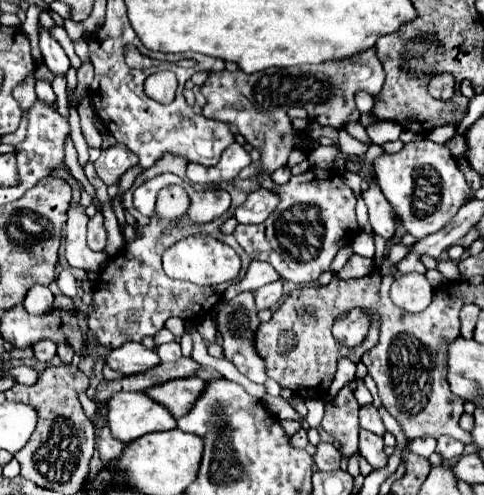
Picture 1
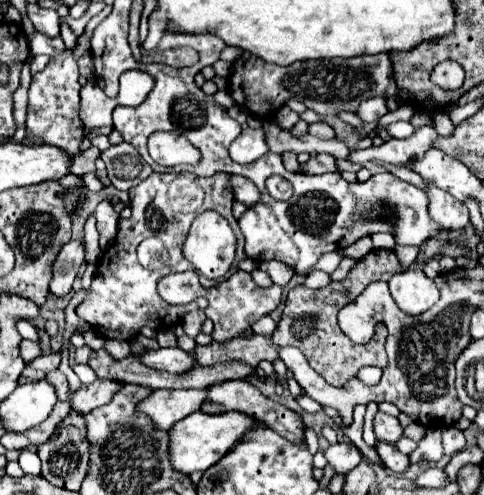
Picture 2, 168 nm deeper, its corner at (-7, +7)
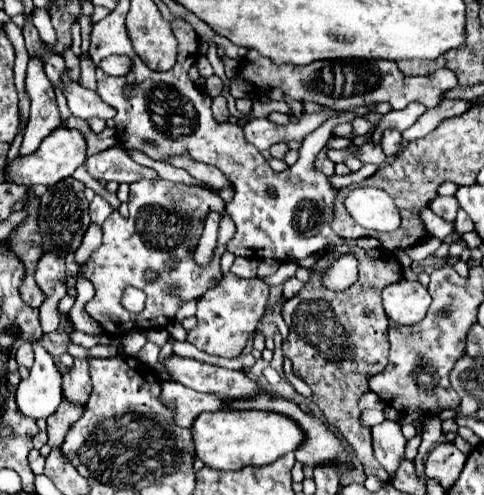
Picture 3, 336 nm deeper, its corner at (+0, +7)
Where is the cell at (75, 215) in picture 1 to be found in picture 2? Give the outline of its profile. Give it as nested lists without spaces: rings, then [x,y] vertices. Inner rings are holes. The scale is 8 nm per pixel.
[[[82,240],[66,242],[54,262],[54,278],[50,282],[50,292],[56,296],[66,296],[72,290],[72,282],[82,264],[84,264],[84,242]]]

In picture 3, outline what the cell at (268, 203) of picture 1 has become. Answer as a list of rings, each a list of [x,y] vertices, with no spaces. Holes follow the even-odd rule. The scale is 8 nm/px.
[[[183,154],[183,156],[173,156],[173,158],[167,160],[167,164],[175,166],[175,168],[187,170],[191,176],[195,176],[197,180],[209,184],[213,190],[221,190],[223,186],[229,184],[229,180],[223,176],[221,170],[217,170],[217,168],[213,168],[213,166],[209,166],[209,164],[197,162],[197,160],[193,160],[191,156],[187,156],[187,154]]]

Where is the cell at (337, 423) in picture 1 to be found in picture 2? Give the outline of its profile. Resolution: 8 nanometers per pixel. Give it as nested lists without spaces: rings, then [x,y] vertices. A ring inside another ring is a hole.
[[[342,442],[342,444],[330,446],[326,450],[326,460],[328,460],[328,464],[334,466],[336,474],[346,474],[354,466],[358,466],[358,462],[362,460],[362,454],[352,442]]]

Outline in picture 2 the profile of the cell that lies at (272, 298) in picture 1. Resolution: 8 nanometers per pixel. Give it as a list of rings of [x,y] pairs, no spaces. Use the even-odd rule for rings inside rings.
[[[240,270],[234,272],[228,280],[216,284],[214,288],[206,290],[206,298],[208,298],[208,308],[206,308],[206,316],[214,322],[214,332],[212,338],[218,342],[224,340],[232,340],[236,336],[240,336],[246,328],[250,328],[260,316],[270,314],[282,300],[282,286],[272,284],[270,288],[258,288],[250,276],[242,274]]]

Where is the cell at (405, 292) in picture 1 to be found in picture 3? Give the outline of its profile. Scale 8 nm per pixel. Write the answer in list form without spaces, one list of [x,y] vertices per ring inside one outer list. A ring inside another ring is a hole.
[[[399,280],[383,290],[383,308],[385,314],[399,326],[419,324],[429,308],[429,292],[419,282]]]

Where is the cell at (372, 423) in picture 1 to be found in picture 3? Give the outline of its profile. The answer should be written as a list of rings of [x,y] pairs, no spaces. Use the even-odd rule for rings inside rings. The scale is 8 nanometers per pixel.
[[[385,420],[383,424],[373,426],[371,432],[373,432],[375,458],[381,462],[381,466],[393,478],[393,474],[399,468],[399,462],[403,460],[405,444],[407,444],[407,440],[405,440],[405,436],[401,432],[401,424]]]

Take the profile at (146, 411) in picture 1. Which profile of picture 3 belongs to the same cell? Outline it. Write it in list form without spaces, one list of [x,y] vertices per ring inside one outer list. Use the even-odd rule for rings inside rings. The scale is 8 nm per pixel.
[[[163,382],[161,402],[169,404],[169,408],[173,408],[177,416],[177,424],[189,430],[193,428],[193,422],[201,412],[215,412],[227,408],[227,398],[203,394],[177,382]]]

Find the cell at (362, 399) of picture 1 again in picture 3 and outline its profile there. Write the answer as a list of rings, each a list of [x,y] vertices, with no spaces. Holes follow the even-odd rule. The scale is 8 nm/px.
[[[363,410],[363,420],[361,422],[365,422],[365,426],[371,428],[371,426],[383,422],[383,420],[385,420],[385,416],[383,416],[381,410]]]

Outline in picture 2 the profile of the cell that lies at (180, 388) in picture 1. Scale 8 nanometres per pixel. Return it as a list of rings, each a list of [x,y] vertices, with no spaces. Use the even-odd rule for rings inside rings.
[[[226,380],[226,382],[218,382],[218,384],[212,384],[206,388],[208,396],[206,396],[206,402],[202,404],[202,412],[204,414],[224,414],[224,412],[244,412],[260,422],[264,422],[268,428],[276,430],[280,436],[288,438],[288,440],[304,440],[304,426],[302,426],[302,418],[288,410],[286,406],[282,404],[274,404],[272,400],[268,400],[266,396],[260,394],[260,390],[256,386],[252,386],[250,382],[246,380]]]

